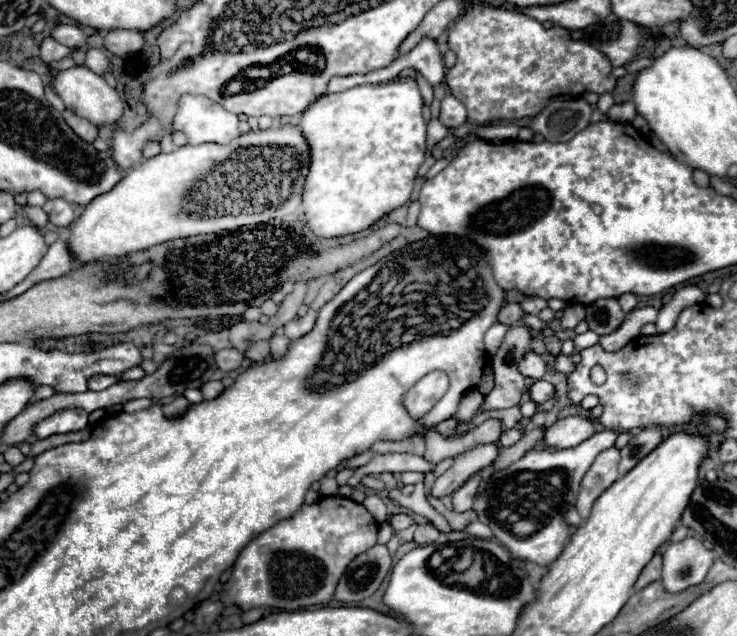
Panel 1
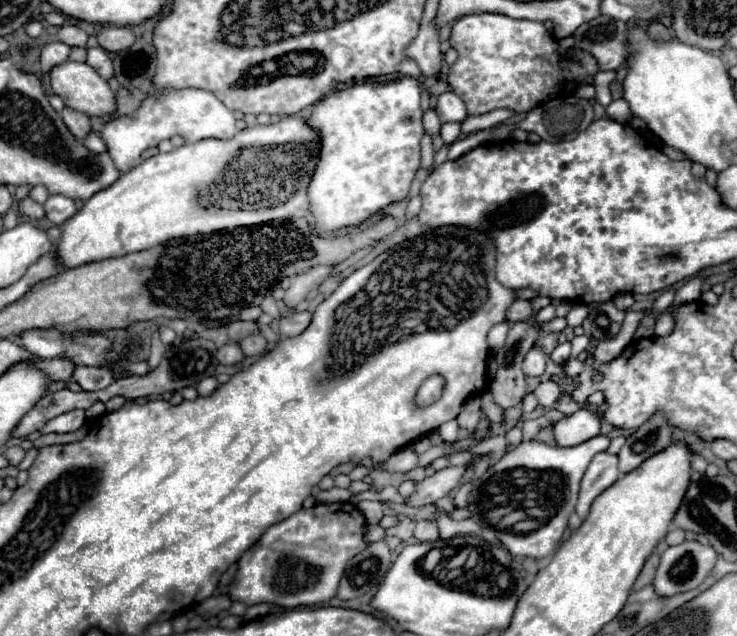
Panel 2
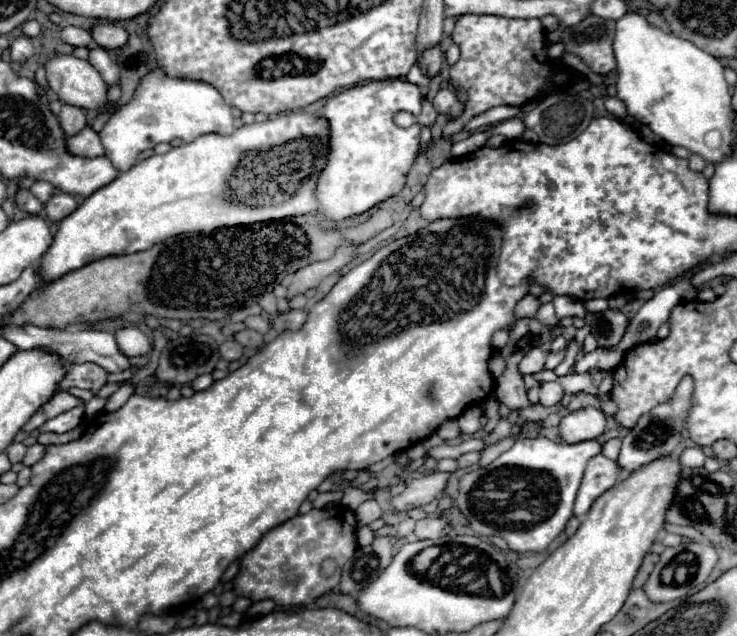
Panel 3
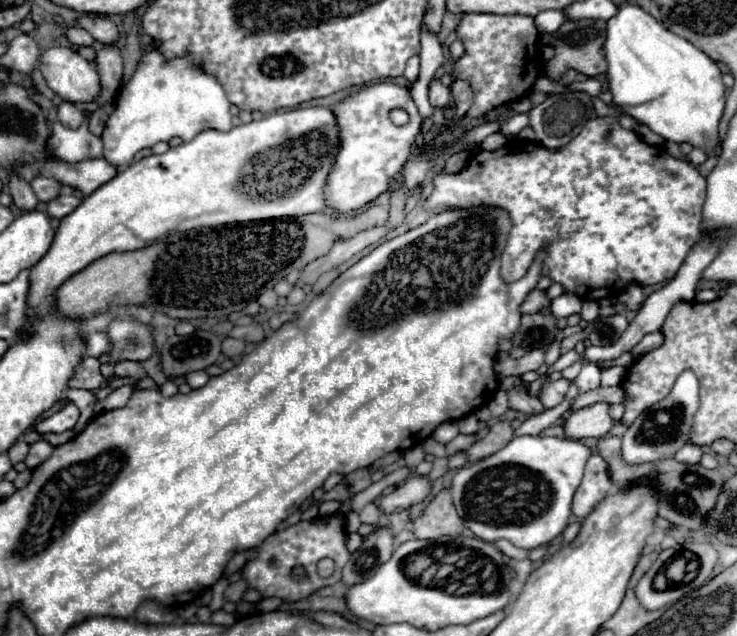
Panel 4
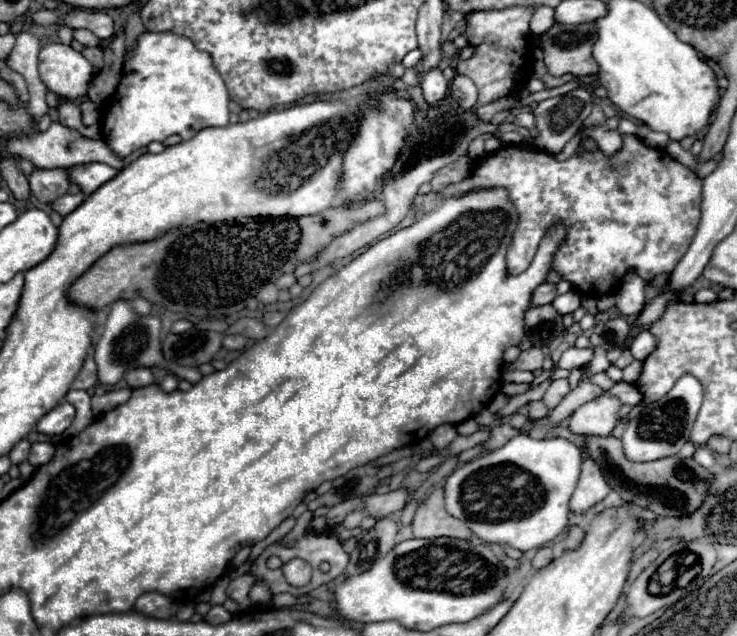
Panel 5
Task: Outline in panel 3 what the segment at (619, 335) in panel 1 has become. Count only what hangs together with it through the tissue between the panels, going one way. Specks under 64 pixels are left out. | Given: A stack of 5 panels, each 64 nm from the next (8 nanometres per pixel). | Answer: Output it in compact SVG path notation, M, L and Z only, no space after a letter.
M596 348L594 352L586 354L582 360L574 364L574 372L584 374L590 368L602 368L602 370L612 370L616 364L620 364L624 358L624 352L612 350L612 348Z

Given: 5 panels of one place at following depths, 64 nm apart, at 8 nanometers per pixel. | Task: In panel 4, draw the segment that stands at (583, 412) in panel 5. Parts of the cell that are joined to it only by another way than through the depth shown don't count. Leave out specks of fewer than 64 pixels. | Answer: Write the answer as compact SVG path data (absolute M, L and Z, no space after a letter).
M592 404L574 410L562 424L566 438L602 438L612 428L612 418L608 414L608 404Z

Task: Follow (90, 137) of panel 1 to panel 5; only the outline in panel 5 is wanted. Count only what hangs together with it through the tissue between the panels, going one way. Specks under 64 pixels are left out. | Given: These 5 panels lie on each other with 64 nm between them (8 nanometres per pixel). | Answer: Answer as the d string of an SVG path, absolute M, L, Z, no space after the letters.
M64 100L60 106L58 106L58 122L68 126L68 128L74 128L74 130L82 130L82 116L80 116L80 108L70 102L70 100Z

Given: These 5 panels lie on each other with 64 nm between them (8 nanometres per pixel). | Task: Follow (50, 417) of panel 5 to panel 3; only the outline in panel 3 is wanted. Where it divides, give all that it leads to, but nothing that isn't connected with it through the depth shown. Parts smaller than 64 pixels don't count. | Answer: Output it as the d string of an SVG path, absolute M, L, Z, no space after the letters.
M72 408L68 412L62 412L58 414L56 418L44 422L40 426L40 432L56 432L56 434L64 434L64 432L70 432L74 428L78 428L82 424L82 418L84 418L84 410L82 408Z

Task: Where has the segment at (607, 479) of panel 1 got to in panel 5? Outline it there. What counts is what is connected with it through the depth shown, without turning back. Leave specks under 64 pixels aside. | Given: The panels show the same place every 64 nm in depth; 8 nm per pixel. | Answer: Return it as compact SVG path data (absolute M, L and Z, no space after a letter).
M586 458L582 462L582 474L580 474L578 486L570 498L570 510L574 514L584 514L594 504L602 502L610 492L612 492L612 488L608 488L608 482L604 480L596 460Z

